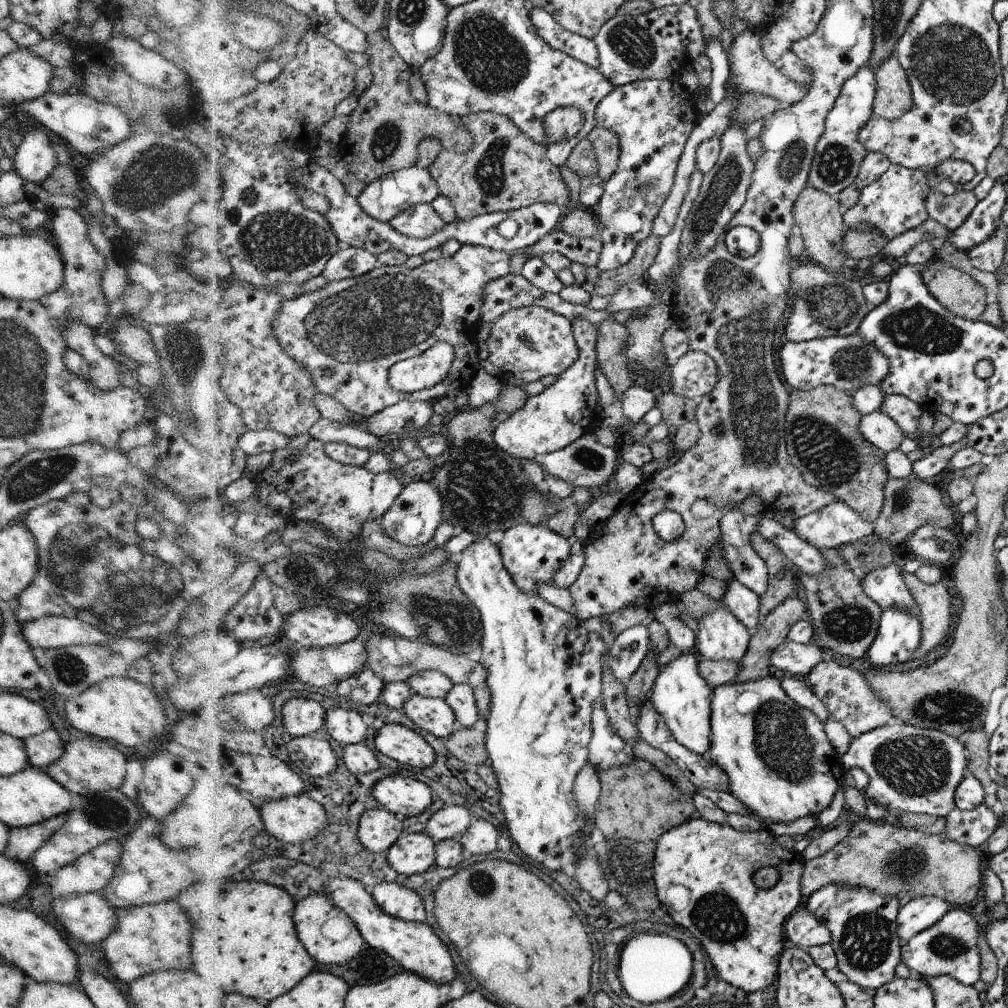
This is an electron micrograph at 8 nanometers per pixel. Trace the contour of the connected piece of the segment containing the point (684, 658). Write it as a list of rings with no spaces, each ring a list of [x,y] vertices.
[[[680,651],[678,658],[670,660],[666,666],[659,668],[658,676],[650,691],[650,702],[660,714],[658,719],[665,721],[672,736],[682,746],[707,757],[713,745],[711,726],[713,694],[714,690],[710,683],[700,674],[699,656],[696,651]]]

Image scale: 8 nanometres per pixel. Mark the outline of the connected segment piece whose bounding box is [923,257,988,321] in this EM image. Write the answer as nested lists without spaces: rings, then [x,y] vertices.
[[[944,257],[931,260],[931,263],[924,268],[923,280],[928,290],[935,295],[935,298],[939,299],[956,316],[977,321],[977,318],[980,318],[988,303],[984,287],[972,279],[972,276],[966,274],[966,272],[951,266],[950,263],[945,261]]]

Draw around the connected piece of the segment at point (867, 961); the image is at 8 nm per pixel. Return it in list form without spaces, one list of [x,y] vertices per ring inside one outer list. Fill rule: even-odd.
[[[831,884],[823,886],[818,892],[805,900],[805,907],[831,932],[831,945],[838,955],[838,968],[848,980],[864,989],[879,989],[896,977],[896,966],[902,961],[902,941],[899,937],[897,917],[900,910],[899,898],[884,896],[868,888]]]

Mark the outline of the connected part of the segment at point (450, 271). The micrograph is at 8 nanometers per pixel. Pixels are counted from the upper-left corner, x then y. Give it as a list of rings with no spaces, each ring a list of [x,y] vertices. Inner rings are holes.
[[[462,244],[456,254],[432,262],[425,261],[414,269],[401,266],[383,266],[361,277],[336,281],[318,292],[304,293],[288,299],[275,322],[276,338],[298,362],[310,370],[316,386],[322,393],[342,403],[353,416],[370,418],[402,401],[434,402],[446,398],[450,392],[463,390],[473,381],[482,368],[476,356],[476,326],[480,322],[480,306],[483,306],[484,290],[498,278],[510,272],[510,254],[474,244]],[[440,342],[448,342],[456,348],[456,360],[444,382],[431,389],[405,393],[396,390],[390,382],[391,368],[404,359],[427,353]]]

